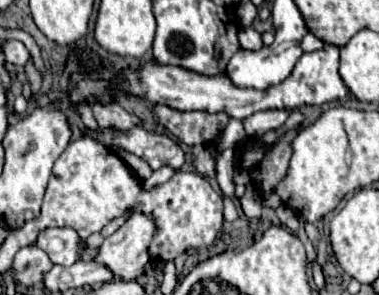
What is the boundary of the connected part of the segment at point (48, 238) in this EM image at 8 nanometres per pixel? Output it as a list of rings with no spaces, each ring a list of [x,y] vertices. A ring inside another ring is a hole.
[[[55,227],[55,229],[45,229],[39,233],[37,243],[39,249],[43,249],[53,263],[69,265],[81,259],[79,255],[79,235],[77,231],[69,227]]]

